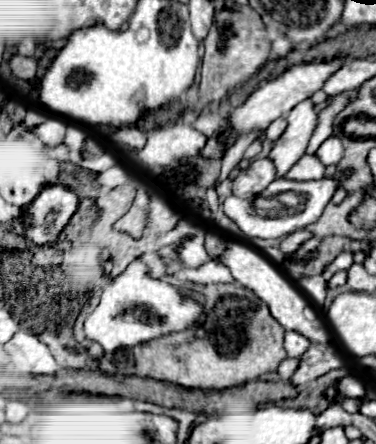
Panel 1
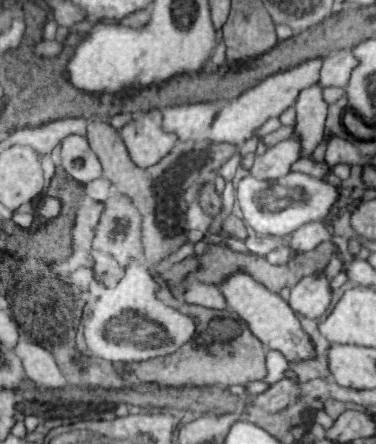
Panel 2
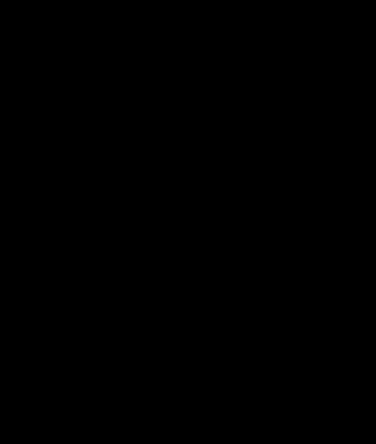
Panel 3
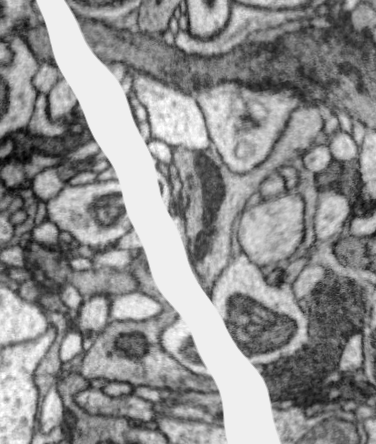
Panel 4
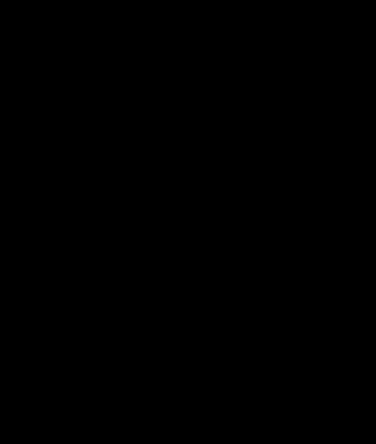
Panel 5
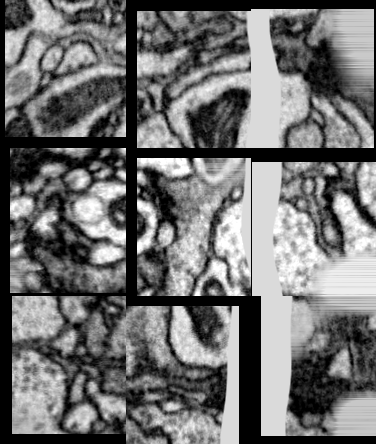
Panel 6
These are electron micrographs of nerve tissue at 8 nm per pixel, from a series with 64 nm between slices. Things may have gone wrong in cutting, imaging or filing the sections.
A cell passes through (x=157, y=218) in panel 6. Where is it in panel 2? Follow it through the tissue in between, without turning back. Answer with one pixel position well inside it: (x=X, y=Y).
(x=279, y=208)

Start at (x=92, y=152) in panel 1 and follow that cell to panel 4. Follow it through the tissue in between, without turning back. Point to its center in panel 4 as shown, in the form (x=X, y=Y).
(x=318, y=159)

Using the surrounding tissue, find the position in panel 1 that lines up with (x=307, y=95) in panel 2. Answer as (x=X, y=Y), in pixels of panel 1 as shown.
(x=300, y=105)

